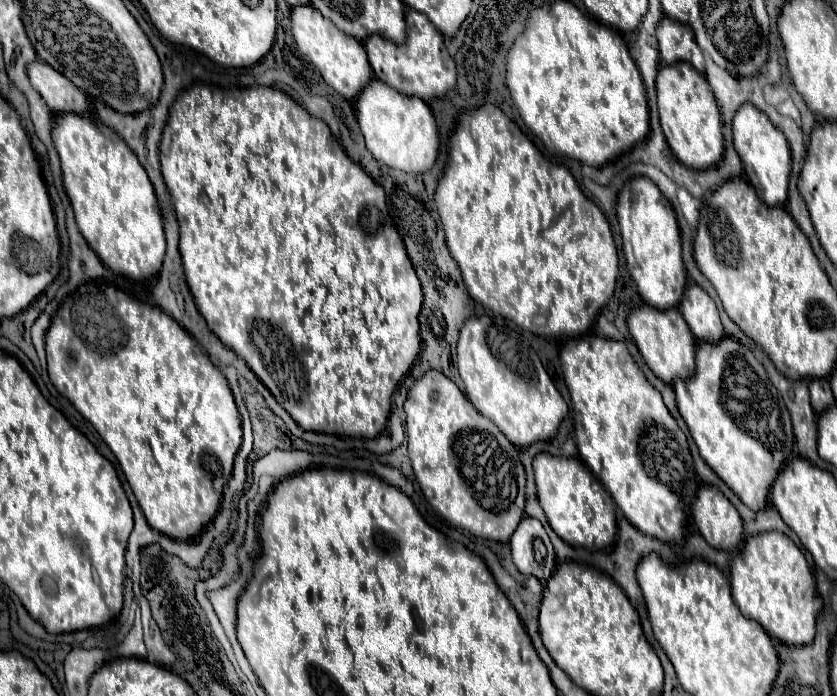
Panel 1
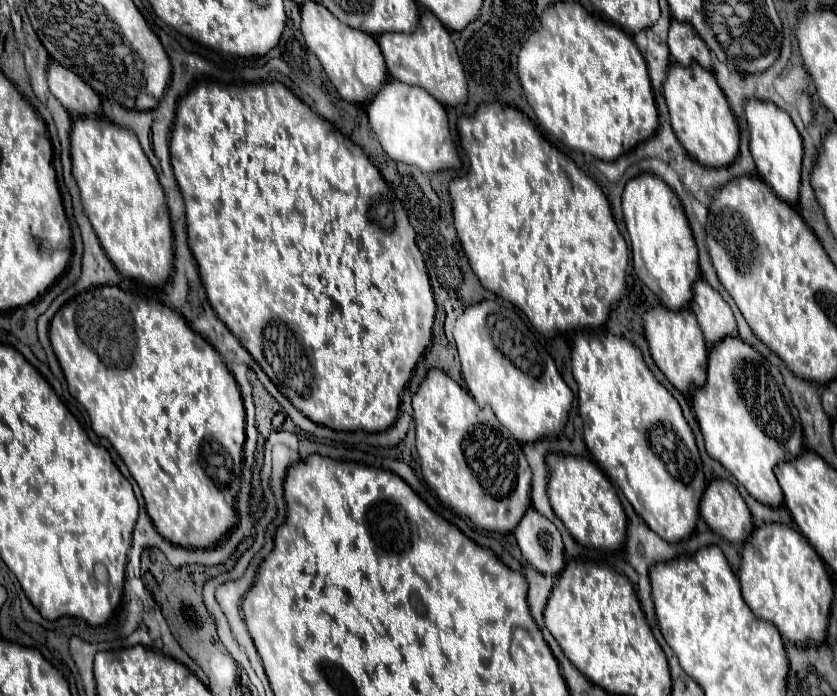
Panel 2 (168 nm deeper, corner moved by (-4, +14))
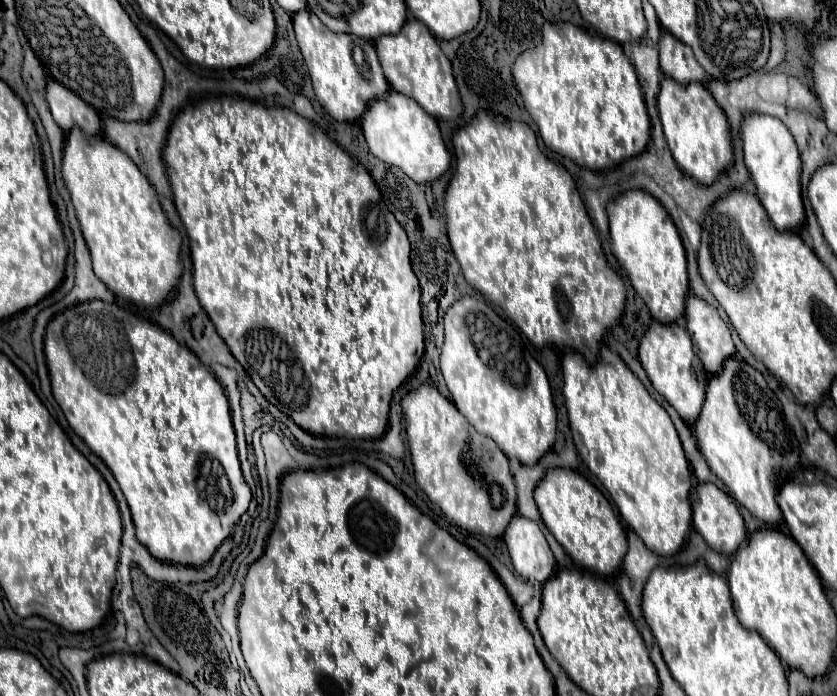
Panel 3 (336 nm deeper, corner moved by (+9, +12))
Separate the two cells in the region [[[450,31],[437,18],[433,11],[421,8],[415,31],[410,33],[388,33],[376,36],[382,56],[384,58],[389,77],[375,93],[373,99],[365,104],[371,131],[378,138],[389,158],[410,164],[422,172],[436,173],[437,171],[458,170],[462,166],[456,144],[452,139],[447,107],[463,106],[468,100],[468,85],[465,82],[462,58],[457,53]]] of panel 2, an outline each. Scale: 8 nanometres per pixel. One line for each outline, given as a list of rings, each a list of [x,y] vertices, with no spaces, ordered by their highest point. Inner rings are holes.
[[[421,8],[415,31],[410,33],[388,33],[376,36],[388,75],[404,84],[419,86],[427,90],[444,107],[460,107],[468,100],[468,85],[465,82],[462,58],[457,53],[450,31],[433,11]]]
[[[389,76],[365,107],[371,131],[392,160],[410,164],[426,173],[458,170],[462,166],[449,130],[446,107],[424,88],[404,84]]]

